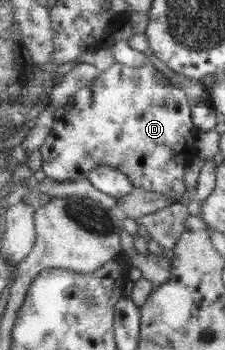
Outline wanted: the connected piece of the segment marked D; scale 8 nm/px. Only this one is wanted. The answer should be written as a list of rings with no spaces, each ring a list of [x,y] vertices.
[[[116,62],[102,72],[91,87],[85,87],[75,93],[74,99],[73,107],[66,107],[62,115],[56,116],[52,132],[39,150],[41,169],[46,176],[55,181],[71,181],[87,177],[91,168],[108,164],[128,174],[136,188],[157,191],[175,201],[182,201],[186,193],[184,171],[194,159],[194,151],[190,149],[184,135],[194,135],[194,131],[198,131],[198,128],[194,127],[188,97],[182,88],[174,85],[154,63],[131,67]]]

